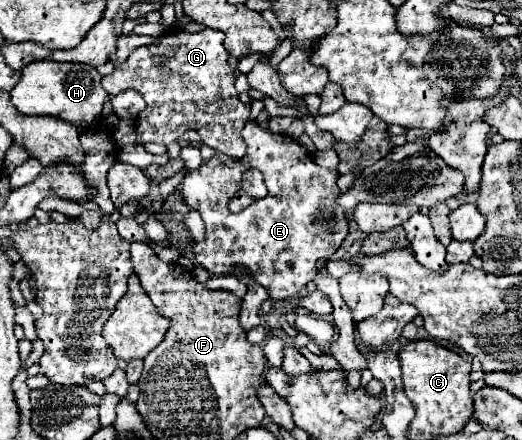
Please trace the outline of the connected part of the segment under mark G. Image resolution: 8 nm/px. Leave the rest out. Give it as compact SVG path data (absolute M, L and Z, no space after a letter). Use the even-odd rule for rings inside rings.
M203 28L201 32L195 34L171 30L159 42L131 52L127 64L117 66L113 74L103 76L101 84L109 94L119 94L127 88L139 90L143 94L147 108L137 116L139 142L157 142L167 146L175 142L185 130L193 128L201 134L203 142L213 150L231 154L235 158L243 156L245 148L241 130L249 120L249 104L243 104L239 100L239 94L233 86L235 74L233 68L227 64L229 54L223 48L223 38L225 38L223 32L211 28ZM161 62L165 62L163 72L157 70ZM209 102L225 102L225 104L209 104Z

